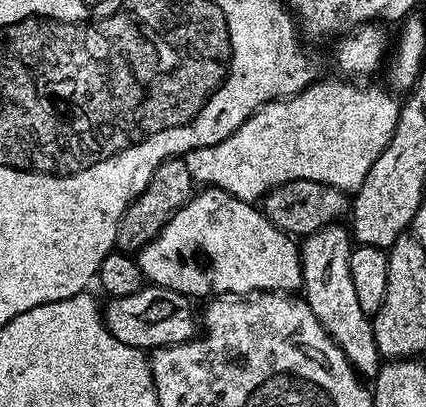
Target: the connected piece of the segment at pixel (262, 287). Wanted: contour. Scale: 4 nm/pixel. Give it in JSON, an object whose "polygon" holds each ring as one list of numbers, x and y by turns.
{"polygon":[[213,186,195,191,190,201,136,254,143,277,161,288,176,290,187,298,206,296,217,298,227,294,245,296,255,292,285,292,294,294,302,287,302,258,297,243,287,233,281,232,262,213,261,207,251,201,241,200]]}

